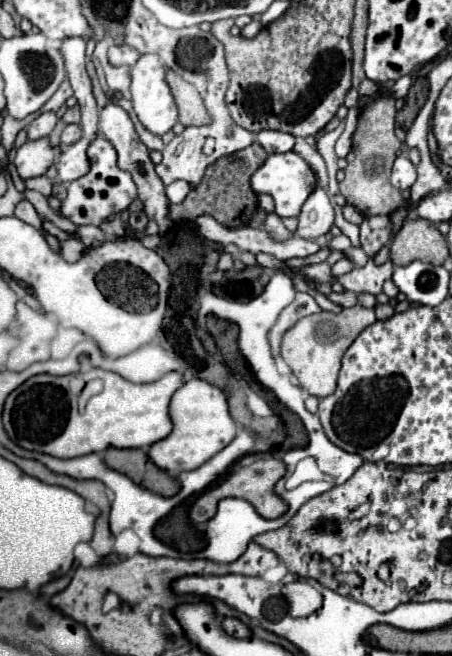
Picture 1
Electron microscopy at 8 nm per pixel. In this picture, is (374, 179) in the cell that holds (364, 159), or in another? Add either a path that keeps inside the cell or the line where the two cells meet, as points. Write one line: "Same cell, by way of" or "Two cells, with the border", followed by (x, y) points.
Same cell, by way of (370, 169)

